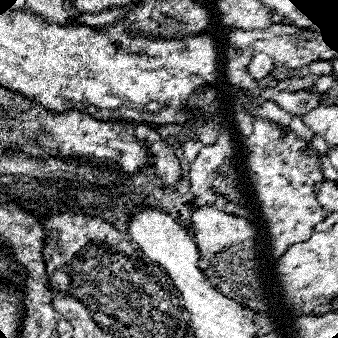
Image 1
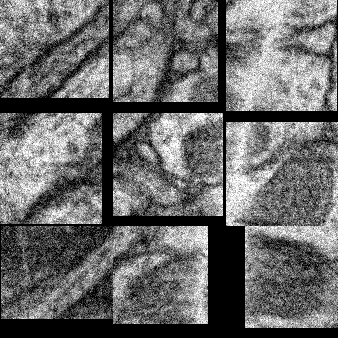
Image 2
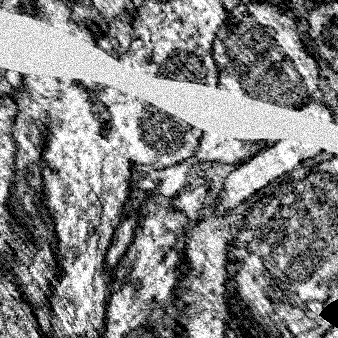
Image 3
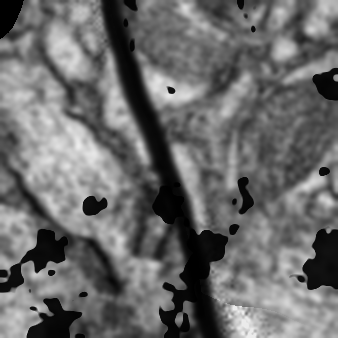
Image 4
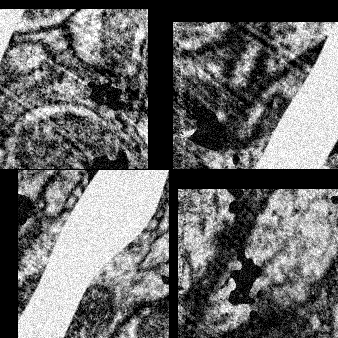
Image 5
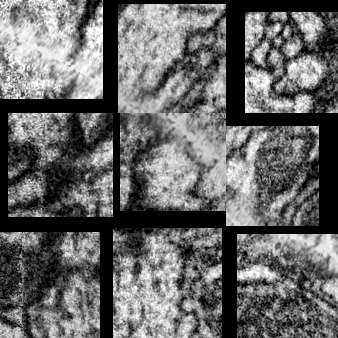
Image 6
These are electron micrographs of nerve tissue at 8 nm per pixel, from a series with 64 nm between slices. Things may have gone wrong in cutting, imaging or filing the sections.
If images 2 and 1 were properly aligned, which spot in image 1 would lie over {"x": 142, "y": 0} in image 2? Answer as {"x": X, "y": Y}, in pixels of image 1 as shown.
{"x": 261, "y": 43}

